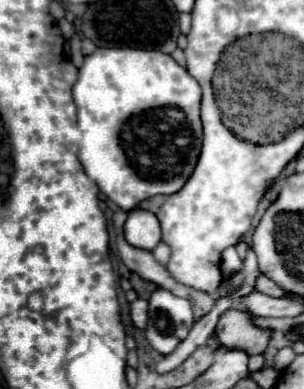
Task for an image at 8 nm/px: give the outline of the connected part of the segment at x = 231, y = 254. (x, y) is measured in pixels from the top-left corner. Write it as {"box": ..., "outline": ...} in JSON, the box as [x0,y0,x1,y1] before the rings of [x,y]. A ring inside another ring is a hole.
{"box":[221,245,243,275],"outline":[[[233,245],[233,247],[225,249],[223,259],[221,259],[223,275],[227,275],[227,273],[231,273],[231,271],[237,271],[237,269],[241,269],[241,267],[243,267],[243,263],[241,263],[241,259],[239,259],[239,255],[237,255],[237,247]]]}

